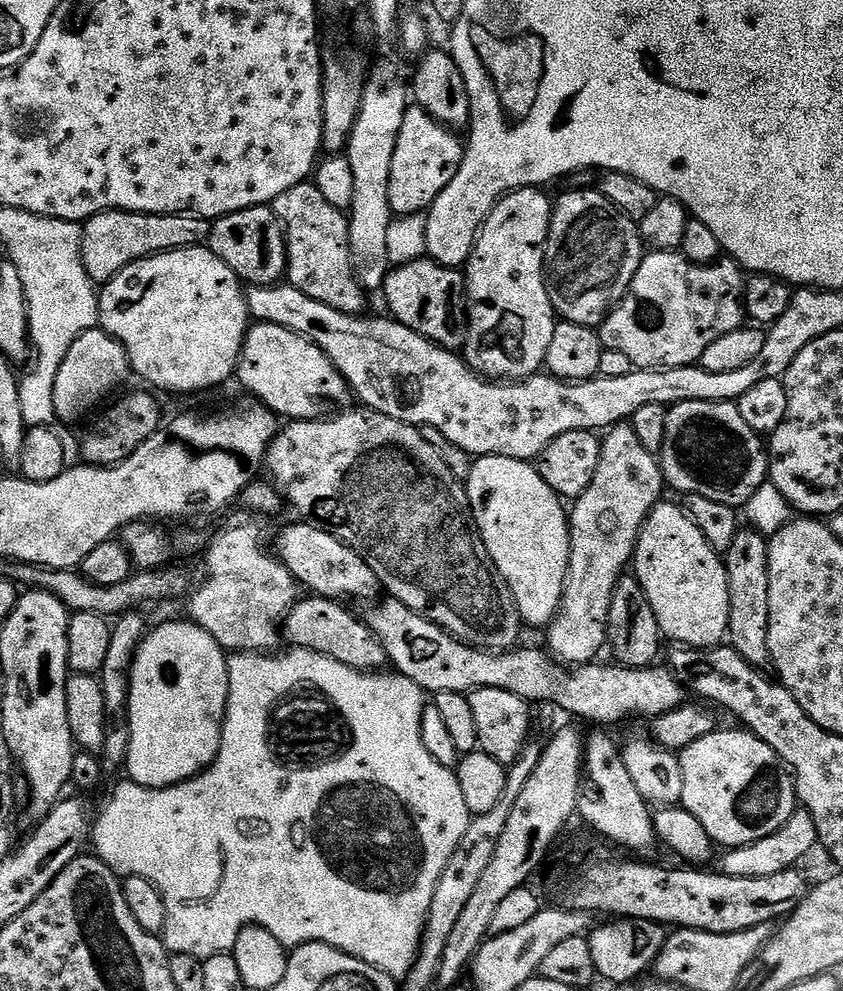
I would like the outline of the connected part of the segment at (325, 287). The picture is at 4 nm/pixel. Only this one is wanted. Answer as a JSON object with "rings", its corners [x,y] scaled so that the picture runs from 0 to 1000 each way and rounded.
{"rings":[[[362,184],[339,192],[339,196],[323,203],[320,209],[337,227],[340,286],[387,309],[396,309],[396,313],[406,313],[416,319],[428,318],[433,314],[434,295],[418,277],[412,217],[382,200],[374,184]]]}

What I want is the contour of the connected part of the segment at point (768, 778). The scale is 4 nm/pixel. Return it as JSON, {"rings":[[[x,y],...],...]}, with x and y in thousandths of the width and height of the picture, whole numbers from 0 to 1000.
{"rings":[[[851,737],[819,749],[811,758],[805,760],[809,773],[809,805],[807,811],[815,819],[823,821],[833,829],[833,838],[842,842],[846,853],[859,852],[860,857],[874,856],[899,850],[918,838],[926,836],[947,817],[944,806],[944,788],[935,774],[921,758],[909,749],[886,737],[878,739],[858,739]]]}

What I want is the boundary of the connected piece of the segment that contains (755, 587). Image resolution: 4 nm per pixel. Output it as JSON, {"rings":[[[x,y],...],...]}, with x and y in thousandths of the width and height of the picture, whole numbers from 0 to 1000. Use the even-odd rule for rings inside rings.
{"rings":[[[891,531],[879,532],[866,547],[866,555],[858,558],[859,574],[866,595],[866,628],[862,649],[892,674],[912,673],[916,661],[911,651],[913,640],[913,581],[911,579],[911,545],[907,538]]]}

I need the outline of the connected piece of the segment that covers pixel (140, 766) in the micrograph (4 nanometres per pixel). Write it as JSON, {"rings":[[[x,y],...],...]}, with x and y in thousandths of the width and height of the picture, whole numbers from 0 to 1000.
{"rings":[[[222,625],[218,626],[204,626],[200,630],[190,630],[181,638],[179,635],[172,641],[171,647],[164,652],[160,664],[157,665],[157,676],[152,680],[154,753],[152,754],[152,766],[149,768],[149,783],[151,786],[158,787],[164,793],[200,795],[230,785],[236,779],[243,779],[246,775],[250,775],[263,749],[266,717],[270,711],[270,662],[268,661],[268,655],[253,642],[244,640],[244,636],[240,636],[235,631],[224,628]]]}

